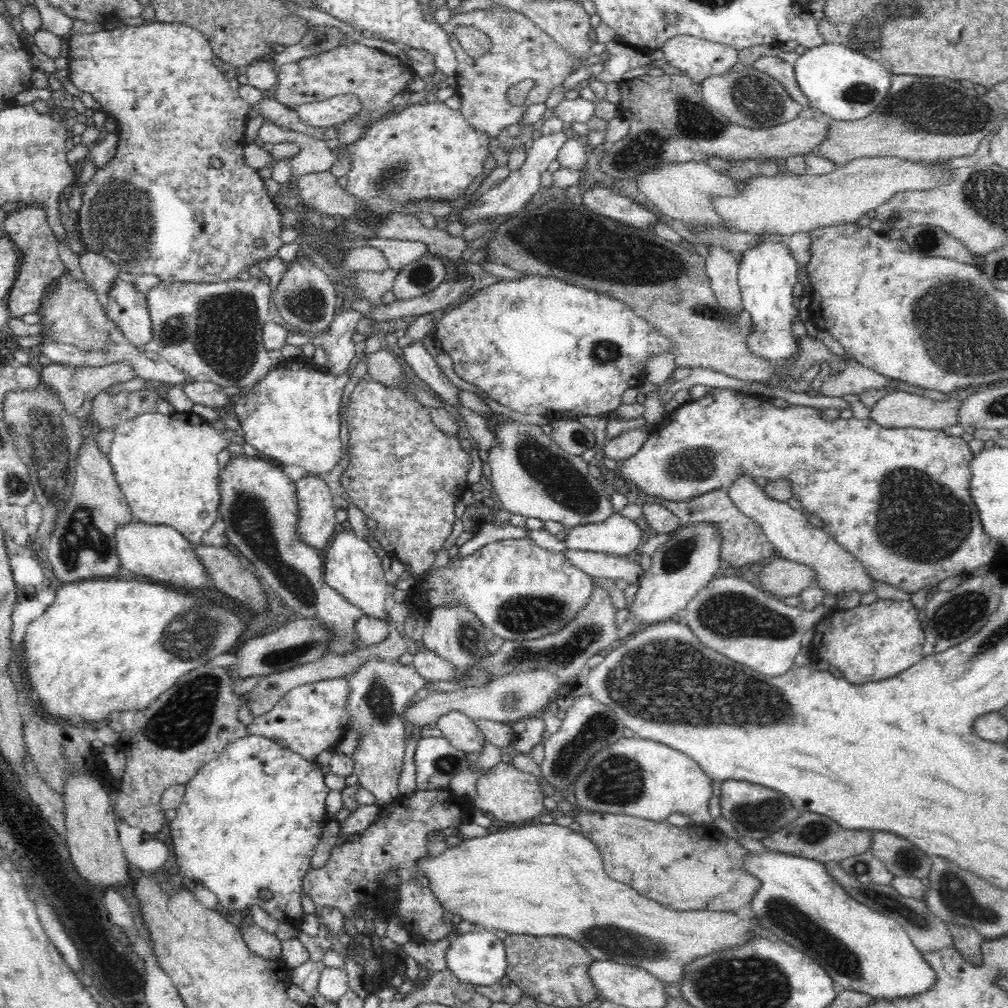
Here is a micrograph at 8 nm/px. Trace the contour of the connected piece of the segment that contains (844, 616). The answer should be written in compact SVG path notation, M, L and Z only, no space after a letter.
M879 599L870 605L832 611L814 627L816 640L810 653L838 668L841 676L856 685L893 677L925 656L925 633L911 601Z

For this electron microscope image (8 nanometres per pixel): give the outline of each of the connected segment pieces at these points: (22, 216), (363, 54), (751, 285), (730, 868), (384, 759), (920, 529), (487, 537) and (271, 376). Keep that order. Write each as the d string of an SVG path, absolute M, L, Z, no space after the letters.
M37 206L10 207L1 234L14 243L14 248L20 254L15 284L6 298L10 316L21 318L24 314L38 313L46 294L53 290L58 278L67 272L66 265L59 257L57 240L48 224L45 209Z
M359 43L284 64L277 74L278 90L273 98L290 109L340 94L355 94L359 98L362 105L360 112L346 122L335 125L336 139L342 143L342 147L361 140L367 131L366 126L373 123L366 122L370 114L378 118L394 96L407 90L408 82L415 76L412 67L404 65L398 58L391 58Z
M781 234L758 235L758 246L742 253L737 274L743 305L753 322L753 331L747 338L747 347L758 358L784 362L800 352L797 337L792 333L792 324L796 320L805 323L810 319L807 312L797 313L797 301L792 297L800 265L790 253L788 238Z
M580 812L574 814L581 825L581 833L600 849L604 857L604 871L610 878L631 886L638 893L674 910L734 911L751 902L762 881L744 869L744 858L748 851L733 838L708 840L694 834L690 824L676 827L667 820L656 822L622 814Z
M376 657L367 660L351 675L344 677L350 685L345 706L349 714L346 728L361 736L358 746L351 754L354 761L353 780L359 781L362 787L374 794L376 804L384 807L400 796L398 785L407 744L406 726L402 714L405 708L410 706L412 696L424 687L429 692L448 692L461 689L463 685L450 680L427 680L416 672L413 663L402 665L398 661L376 659Z
M712 388L708 394L700 397L700 400L683 403L677 409L667 414L652 431L648 440L640 447L636 454L622 460L619 469L614 472L616 477L621 477L624 481L632 482L634 488L638 488L642 494L664 501L685 502L692 501L694 498L712 493L714 490L727 490L740 475L764 476L768 481L776 479L788 479L793 487L793 496L802 502L803 511L815 518L822 519L824 528L836 542L849 553L851 553L866 569L868 576L880 582L886 582L906 593L918 592L923 588L937 585L942 580L950 576L960 576L971 574L972 570L988 566L993 570L998 548L995 542L986 534L976 505L970 495L971 470L969 463L974 458L974 453L970 451L968 443L961 437L950 436L942 429L922 429L908 426L908 428L884 428L874 421L868 419L849 419L828 420L822 417L822 409L808 407L804 405L792 405L788 407L776 407L772 402L758 400L756 396L744 395L735 390L725 388Z
M483 522L480 526L480 531L459 548L457 558L470 556L470 554L474 554L480 548L495 541L528 537L528 532L527 528Z
M304 355L284 360L280 366L272 367L262 380L248 387L245 394L234 400L234 412L244 429L246 442L258 450L259 456L280 466L300 466L310 474L329 474L342 458L340 403L344 386L352 373L353 369L348 369L342 376L334 376L320 368L310 368Z

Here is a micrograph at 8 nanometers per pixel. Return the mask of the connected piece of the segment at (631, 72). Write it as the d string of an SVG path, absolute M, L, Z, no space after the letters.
M616 41L607 43L605 46L610 54L604 63L604 70L598 76L591 76L588 80L578 84L578 90L588 88L589 83L594 80L620 84L637 77L658 73L658 68L656 68L654 61L649 58L649 54L644 54L628 45L620 45Z

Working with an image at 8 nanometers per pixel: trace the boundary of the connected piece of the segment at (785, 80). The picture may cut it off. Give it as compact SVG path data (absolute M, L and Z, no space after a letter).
M764 56L764 58L756 58L756 61L753 62L753 68L776 79L794 102L805 108L809 106L808 97L797 84L795 66L791 66L787 61L783 61L779 57Z

